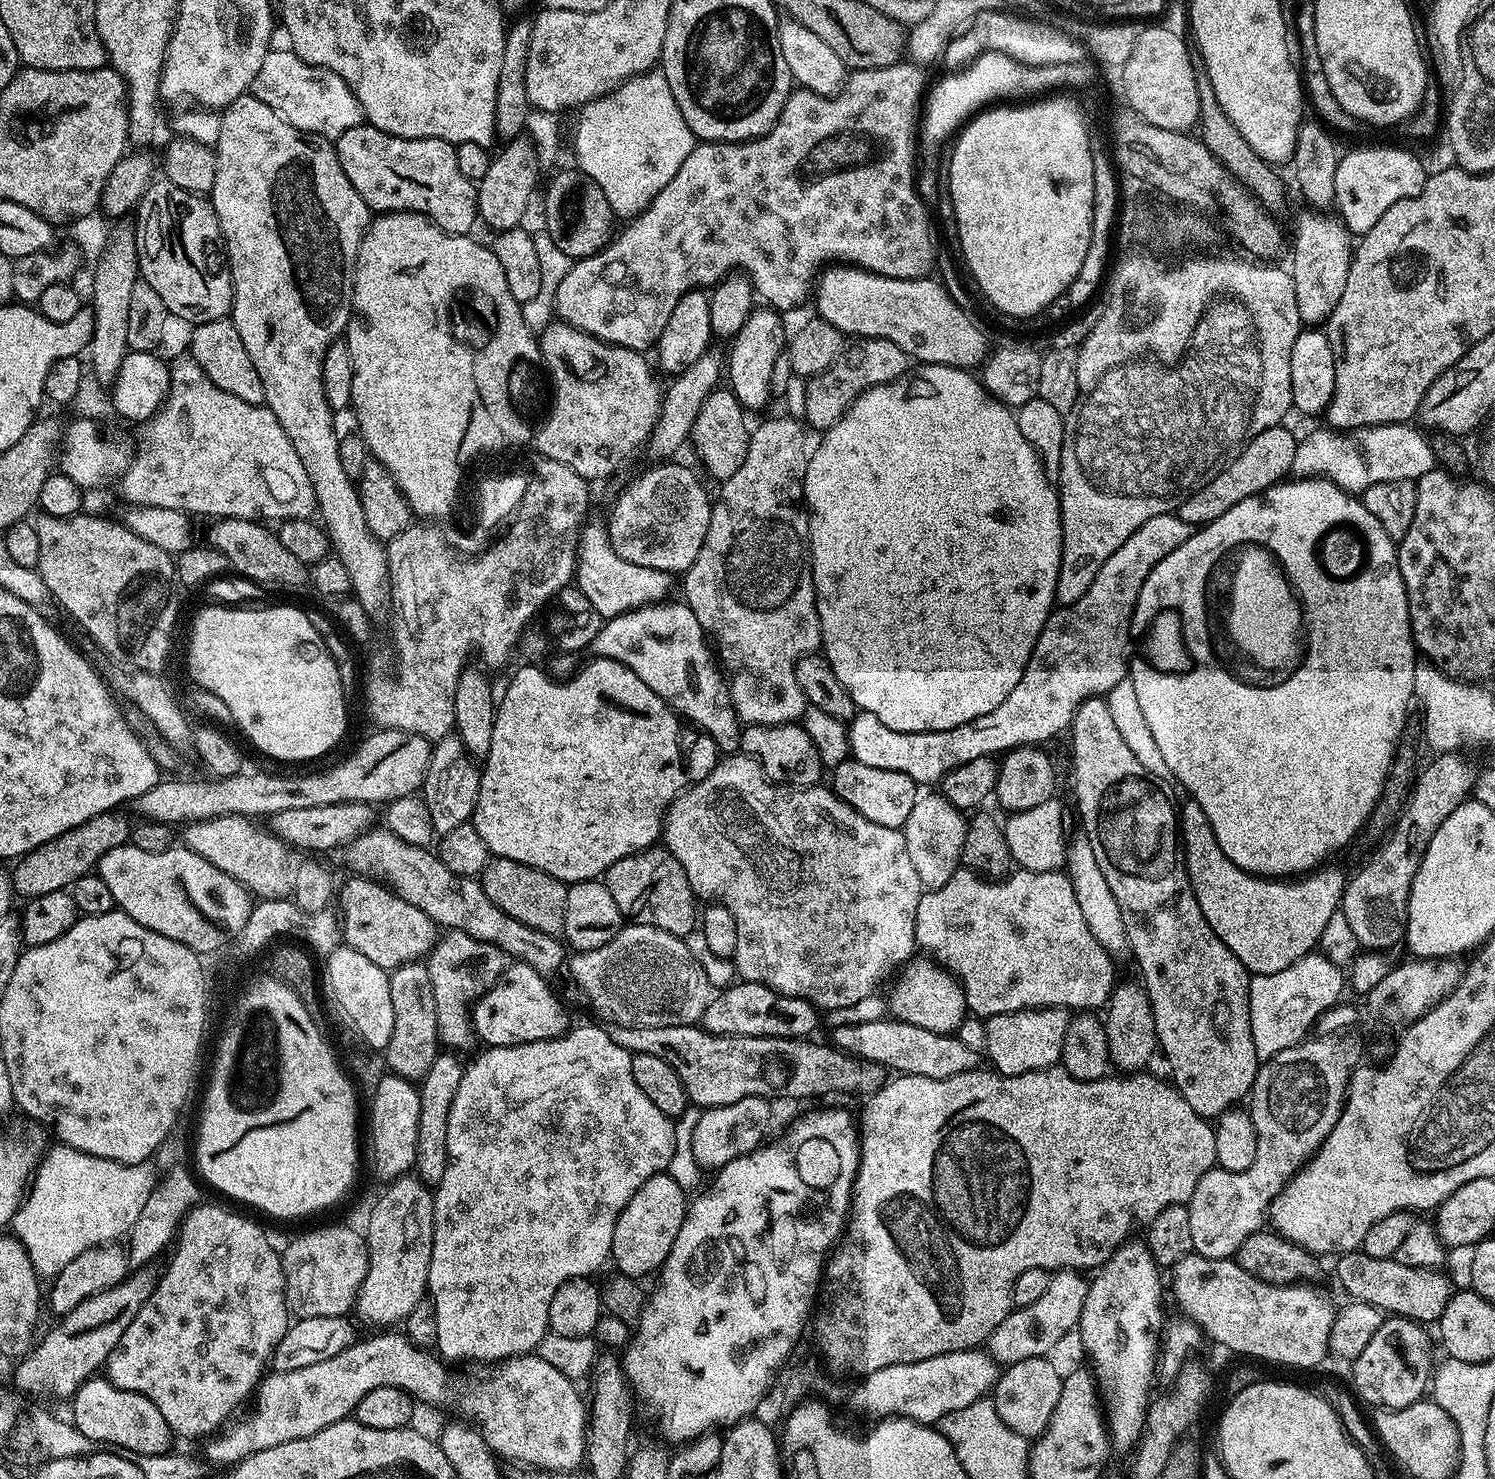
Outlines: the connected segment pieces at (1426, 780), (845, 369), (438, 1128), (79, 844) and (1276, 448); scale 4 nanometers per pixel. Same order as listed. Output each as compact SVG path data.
M1439 753L1434 758L1436 759L1425 769L1423 767L1417 773L1408 801L1391 827L1389 831L1391 834L1386 842L1373 854L1373 859L1364 865L1353 879L1351 877L1345 883L1340 911L1346 914L1354 936L1358 938L1360 946L1367 951L1386 952L1386 949L1403 941L1407 933L1409 892L1432 836L1436 834L1442 822L1471 795L1476 774L1466 765L1462 756L1459 753Z
M860 338L853 344L856 345L853 348L851 345L827 370L807 381L806 410L803 419L809 429L832 428L863 392L874 386L893 384L896 380L907 377L910 371L910 358L902 350L902 346L894 346L894 342L882 338Z
M441 1051L434 1058L434 1066L419 1081L420 1114L418 1116L418 1150L416 1151L415 1171L430 1186L440 1183L442 1174L446 1174L448 1151L446 1150L447 1126L450 1122L450 1108L454 1106L454 1094L458 1094L458 1086L462 1082L462 1074L466 1067L455 1051Z
M113 810L98 814L82 822L82 826L74 826L74 830L66 830L66 834L19 857L15 861L16 868L11 869L17 897L31 898L63 892L71 889L78 878L89 875L99 865L103 856L110 854L110 850L121 848L123 844L129 843L134 824L122 813L123 811Z
M1279 426L1262 430L1262 434L1241 447L1245 448L1241 450L1237 460L1229 459L1224 469L1210 483L1202 486L1202 490L1192 493L1190 498L1186 498L1186 502L1182 502L1178 509L1182 522L1193 526L1215 524L1218 518L1222 518L1222 514L1226 514L1226 510L1230 510L1230 506L1238 506L1242 498L1256 496L1281 483L1292 472L1296 446L1293 435Z

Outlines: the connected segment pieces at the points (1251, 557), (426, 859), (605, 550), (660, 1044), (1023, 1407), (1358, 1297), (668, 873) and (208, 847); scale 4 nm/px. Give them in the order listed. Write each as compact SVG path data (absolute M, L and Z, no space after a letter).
M1247 545L1237 555L1239 562L1232 574L1226 614L1229 638L1264 670L1297 665L1302 648L1303 611L1291 584L1263 545Z
M376 826L365 832L347 852L350 859L357 860L365 868L361 868L365 873L385 872L386 875L392 876L395 893L406 902L418 906L418 910L425 912L441 929L470 933L479 940L490 940L499 944L509 957L515 958L521 964L534 966L534 970L542 974L549 974L548 972L554 971L560 963L560 967L565 963L566 948L557 937L542 934L510 918L510 914L498 910L498 906L494 906L494 902L486 898L484 886L479 879L454 874L454 870L446 867L435 851L410 846L388 831L387 827Z
M585 523L580 530L580 541L576 544L575 587L585 595L589 608L593 608L603 618L621 616L634 608L643 608L645 604L654 604L665 599L672 588L673 577L667 572L653 568L634 566L626 562L612 548L608 541L608 529L603 523Z
M683 1024L682 1026L642 1026L641 1028L621 1028L619 1026L611 1029L614 1042L618 1042L618 1046L622 1046L626 1051L633 1054L655 1054L657 1058L662 1058L662 1062L666 1062L670 1066L674 1066L674 1074L678 1074L678 1078L682 1078L682 1086L686 1090L689 1101L693 1105L697 1104L697 1109L717 1108L718 1106L730 1106L730 1102L742 1102L742 1098L750 1098L751 1096L762 1096L765 1098L773 1098L772 1096L789 1096L792 1100L808 1100L811 1096L824 1096L827 1092L864 1092L868 1094L877 1087L876 1080L877 1069L873 1065L846 1055L844 1052L837 1051L836 1048L829 1046L827 1043L815 1044L812 1038L789 1038L786 1036L719 1036L713 1032L705 1032L703 1027L696 1024Z
M1039 1356L1007 1365L990 1393L998 1418L1002 1418L1014 1434L1022 1434L1029 1442L1035 1442L1046 1430L1054 1408L1058 1406L1058 1394L1062 1394L1062 1372L1050 1361L1048 1356Z
M1362 1250L1337 1255L1335 1260L1336 1280L1355 1303L1369 1304L1388 1316L1404 1316L1407 1320L1415 1320L1425 1326L1435 1325L1442 1310L1446 1310L1450 1287L1443 1271L1411 1268L1395 1258L1370 1258L1370 1254Z
M663 846L643 848L626 858L618 858L602 877L618 906L621 917L634 924L649 924L658 930L686 938L698 928L698 897L692 893L682 862Z
M240 815L193 820L183 827L181 841L191 852L206 858L218 870L243 884L253 897L261 901L287 899L292 894L295 872L294 862L288 856L289 849L275 833L268 833L256 824L259 823L251 817Z

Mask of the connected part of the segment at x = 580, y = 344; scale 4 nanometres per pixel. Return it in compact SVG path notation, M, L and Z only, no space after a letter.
M555 322L548 324L544 328L544 333L538 336L538 352L544 355L544 360L548 363L548 372L552 375L552 405L548 408L548 417L537 427L534 432L534 445L536 444L537 453L546 458L554 458L554 462L562 462L562 466L570 466L577 474L582 474L582 478L589 482L604 480L607 476L612 476L643 444L647 445L652 439L652 432L656 429L656 422L660 417L662 405L662 388L656 385L656 380L652 377L652 368L644 361L645 353L635 348L619 348L616 344L605 344L603 341L594 339L593 336L586 335L584 332L565 324Z

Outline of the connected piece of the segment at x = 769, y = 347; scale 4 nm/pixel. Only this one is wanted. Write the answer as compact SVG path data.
M776 310L764 311L768 312L753 311L752 317L742 326L742 330L733 341L735 344L732 354L730 352L726 358L726 380L729 380L727 383L745 410L764 408L768 399L773 399L774 362L778 362L778 358L786 352L786 332L784 336L781 313Z

